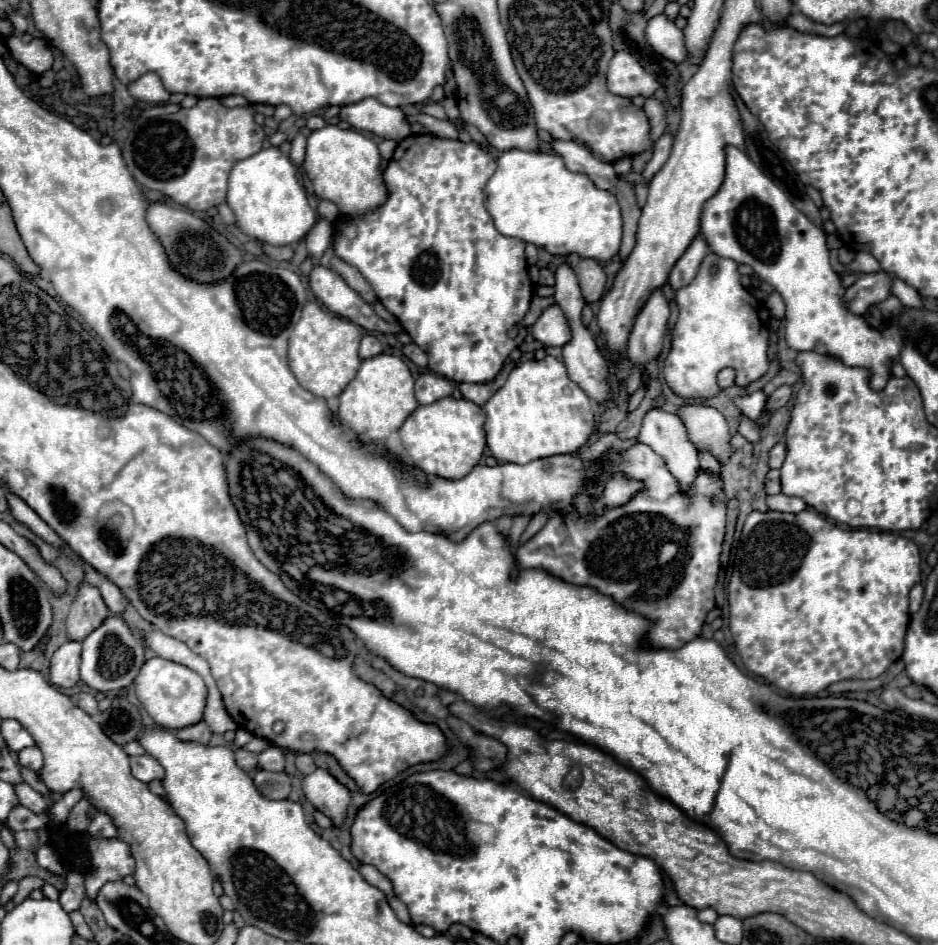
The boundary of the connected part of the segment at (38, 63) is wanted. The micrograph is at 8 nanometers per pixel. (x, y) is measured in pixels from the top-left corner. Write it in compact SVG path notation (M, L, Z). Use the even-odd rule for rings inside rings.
M12 36L8 38L8 48L12 52L12 58L20 62L32 74L42 74L48 68L52 68L54 58L52 58L48 42L42 38L34 38L32 42L24 44L20 38Z

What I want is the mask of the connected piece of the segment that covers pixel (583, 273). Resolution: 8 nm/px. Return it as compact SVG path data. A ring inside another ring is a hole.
M576 254L566 256L566 262L574 270L574 274L578 276L584 300L588 304L600 300L602 294L604 294L604 290L606 290L606 274L604 274L602 266L596 260L580 258Z

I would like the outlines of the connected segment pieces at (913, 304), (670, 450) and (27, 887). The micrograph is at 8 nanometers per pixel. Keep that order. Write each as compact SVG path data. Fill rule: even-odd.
M892 278L892 294L894 294L904 306L908 306L908 308L920 308L920 306L922 306L918 292L916 292L912 286L908 286L906 282L902 282L900 278Z
M660 408L648 410L646 416L644 416L644 420L642 420L638 442L648 444L654 452L658 452L666 460L670 472L680 480L680 488L682 490L688 490L692 486L692 482L694 482L694 478L698 474L698 468L700 468L700 464L698 464L698 452L696 452L694 444L688 440L686 426L680 420L680 416L668 414L664 410L660 410Z
M26 876L26 878L22 878L20 884L18 884L18 892L16 892L16 896L14 896L14 904L22 902L32 890L42 888L42 886L44 886L44 880L38 878L38 876Z

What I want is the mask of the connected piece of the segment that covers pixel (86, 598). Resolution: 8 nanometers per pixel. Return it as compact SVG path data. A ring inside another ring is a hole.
M80 582L66 620L68 638L84 640L86 634L90 634L90 630L96 630L106 616L108 610L102 602L100 590L96 586L90 586L88 582Z

